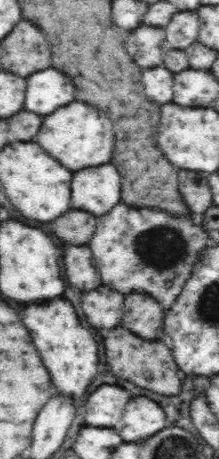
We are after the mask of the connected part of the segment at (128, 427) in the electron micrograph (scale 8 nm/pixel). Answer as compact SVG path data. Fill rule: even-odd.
M139 396L127 404L123 420L115 426L115 430L125 438L125 442L139 442L139 438L153 436L168 424L165 411L157 402L147 396Z

